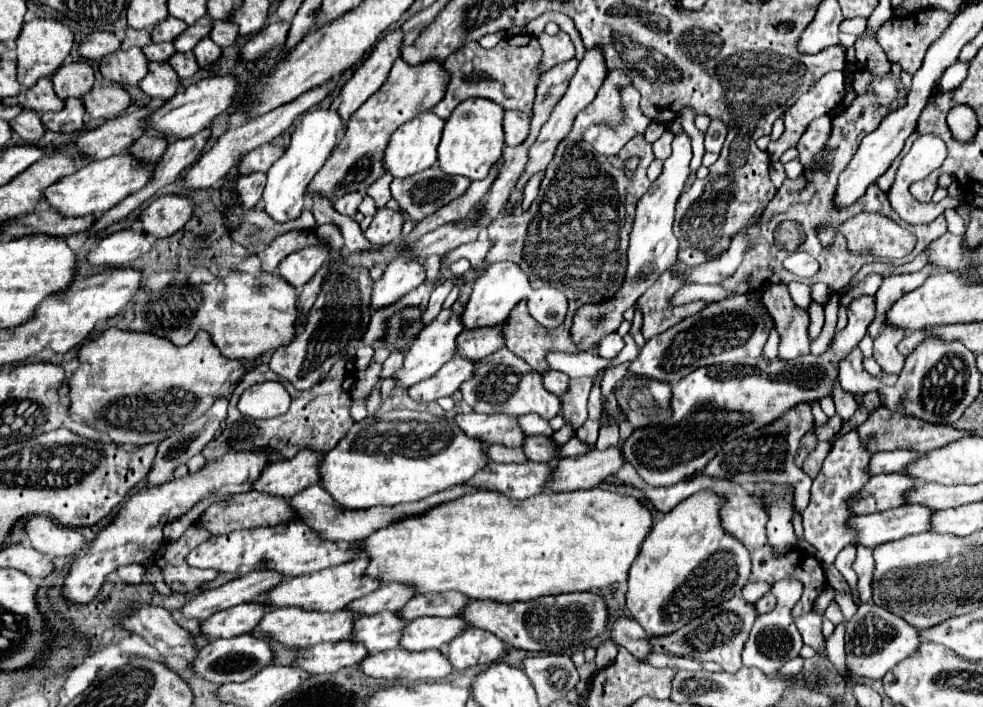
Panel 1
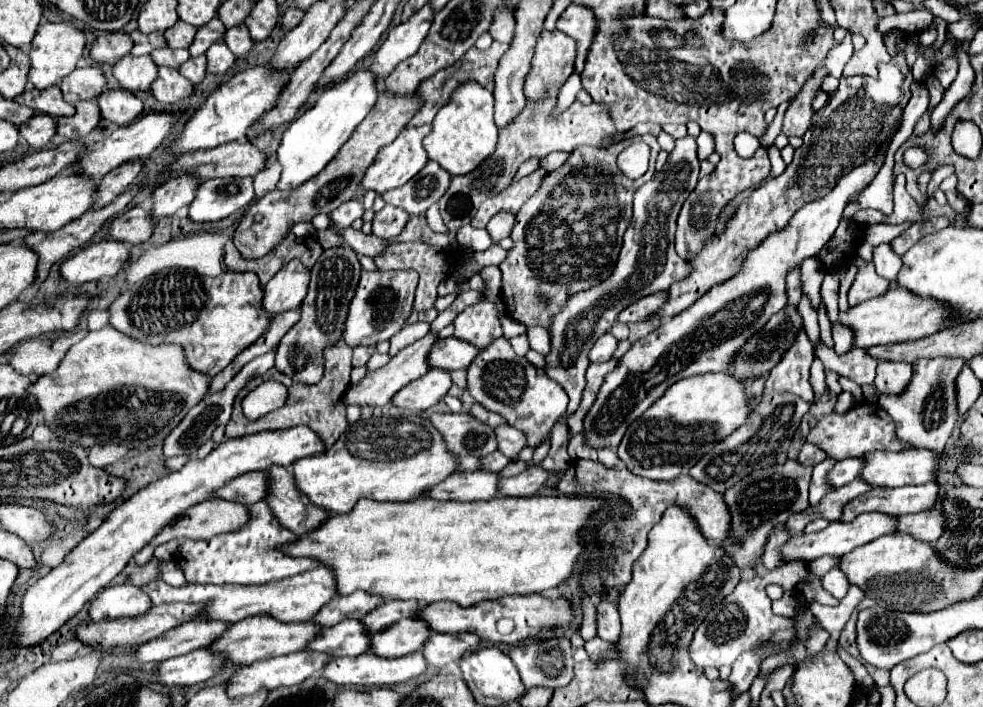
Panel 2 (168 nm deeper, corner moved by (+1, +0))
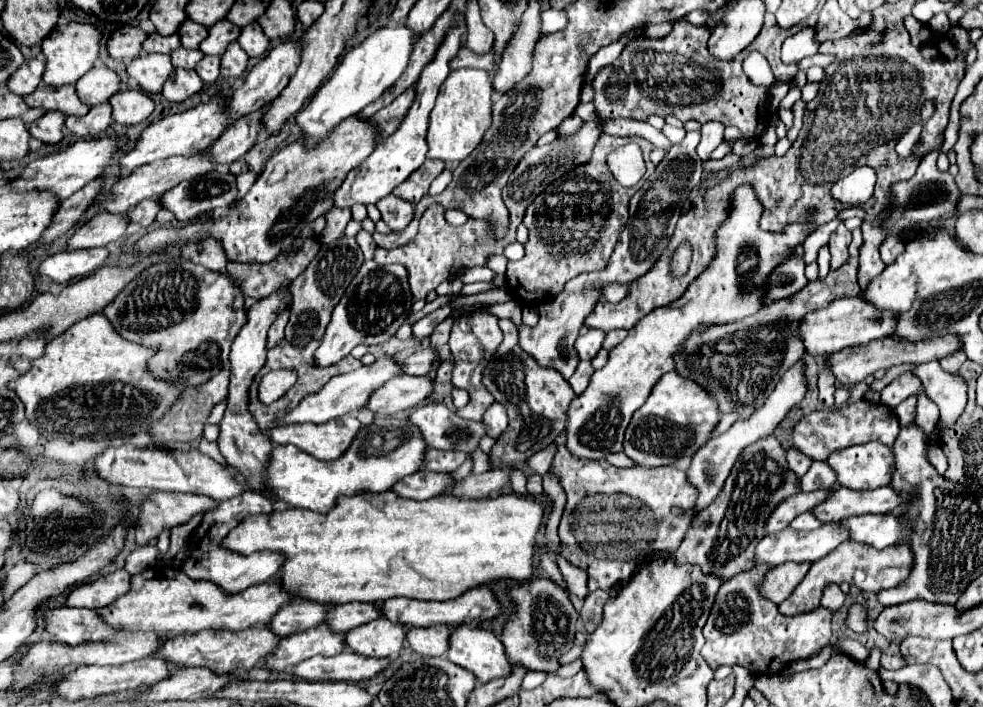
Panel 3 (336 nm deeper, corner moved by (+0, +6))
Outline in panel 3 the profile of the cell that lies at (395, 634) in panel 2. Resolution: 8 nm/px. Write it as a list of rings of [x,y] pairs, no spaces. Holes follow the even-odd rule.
[[[377,618],[377,622],[369,622],[345,634],[345,644],[361,656],[367,658],[397,658],[407,626],[393,624],[387,618]]]

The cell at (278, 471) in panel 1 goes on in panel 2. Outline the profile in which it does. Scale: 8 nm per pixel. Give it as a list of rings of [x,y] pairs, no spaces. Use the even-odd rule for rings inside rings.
[[[246,472],[244,476],[238,476],[236,480],[228,482],[224,488],[216,492],[216,498],[224,500],[236,500],[240,504],[256,504],[264,500],[268,494],[268,472]]]

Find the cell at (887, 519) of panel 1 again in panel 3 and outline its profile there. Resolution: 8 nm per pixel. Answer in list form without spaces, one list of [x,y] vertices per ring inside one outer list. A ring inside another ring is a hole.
[[[829,522],[829,524],[823,524],[821,528],[813,530],[813,532],[797,532],[797,530],[781,530],[781,532],[775,532],[775,534],[767,534],[759,544],[757,544],[757,550],[755,550],[755,566],[759,564],[765,564],[765,566],[779,566],[783,562],[815,562],[819,558],[823,558],[825,554],[829,554],[835,546],[839,546],[841,542],[849,540],[849,534],[845,532],[845,528],[837,522]]]

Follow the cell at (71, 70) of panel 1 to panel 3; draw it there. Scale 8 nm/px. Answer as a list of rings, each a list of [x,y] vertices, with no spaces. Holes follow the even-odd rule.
[[[95,66],[77,84],[77,94],[83,104],[95,106],[107,102],[121,88],[121,78],[107,66]]]

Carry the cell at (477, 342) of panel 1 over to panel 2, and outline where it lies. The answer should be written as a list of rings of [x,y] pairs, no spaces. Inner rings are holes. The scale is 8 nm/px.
[[[448,336],[448,338],[440,338],[434,344],[428,362],[432,368],[458,370],[458,368],[468,368],[468,364],[474,360],[474,356],[478,352],[480,352],[480,348],[476,348],[474,344]]]

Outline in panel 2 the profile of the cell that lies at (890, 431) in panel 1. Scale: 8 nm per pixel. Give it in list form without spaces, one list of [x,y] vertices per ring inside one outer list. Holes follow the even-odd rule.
[[[868,404],[860,406],[854,412],[854,422],[856,424],[850,424],[850,410],[846,414],[826,414],[824,418],[818,420],[816,428],[808,434],[808,442],[818,444],[822,450],[826,450],[828,456],[832,456],[836,460],[860,458],[862,454],[868,454],[874,450],[890,450],[890,452],[906,450],[906,444],[902,440],[898,440],[898,436],[896,436],[894,422],[880,406],[868,406]]]

